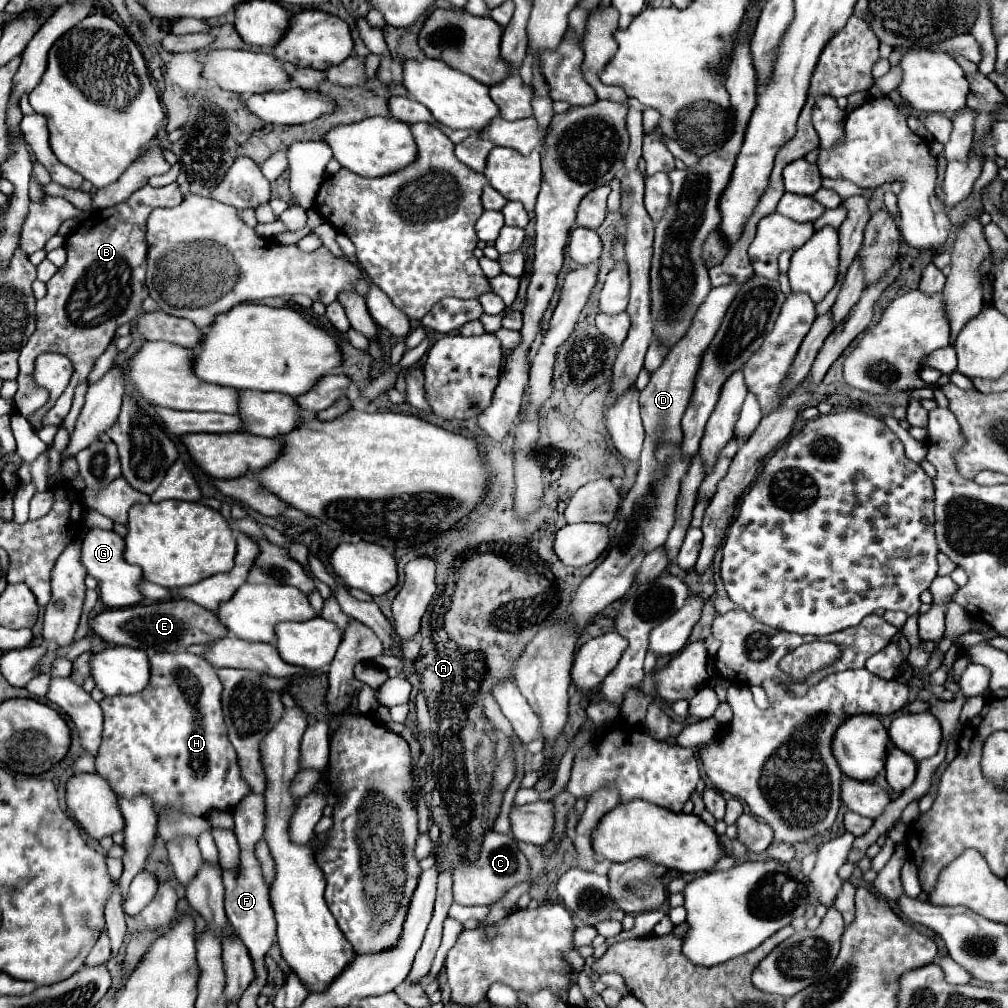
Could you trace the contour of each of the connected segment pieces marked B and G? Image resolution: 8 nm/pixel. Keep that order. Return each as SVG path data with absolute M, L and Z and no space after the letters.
M168 184L162 188L144 186L136 190L126 202L116 204L110 212L98 212L82 222L78 230L66 236L64 248L68 252L66 264L48 280L48 292L42 300L36 302L36 332L24 344L18 364L20 374L16 378L18 392L14 396L14 404L20 416L26 420L34 414L36 408L44 404L36 402L44 398L42 392L34 390L32 370L34 358L42 352L60 352L70 358L74 364L74 374L70 378L68 388L58 398L54 408L40 420L42 426L60 426L72 406L74 388L81 380L87 379L96 358L110 346L114 340L118 322L120 326L132 322L142 312L142 302L148 296L148 288L144 284L146 276L146 218L152 208L158 206L178 206L182 202L182 192L178 184Z
M90 530L82 540L82 564L86 566L88 574L98 580L100 598L108 608L128 608L144 600L140 590L140 584L144 582L142 570L124 560L124 546L126 542L116 532L106 530Z

